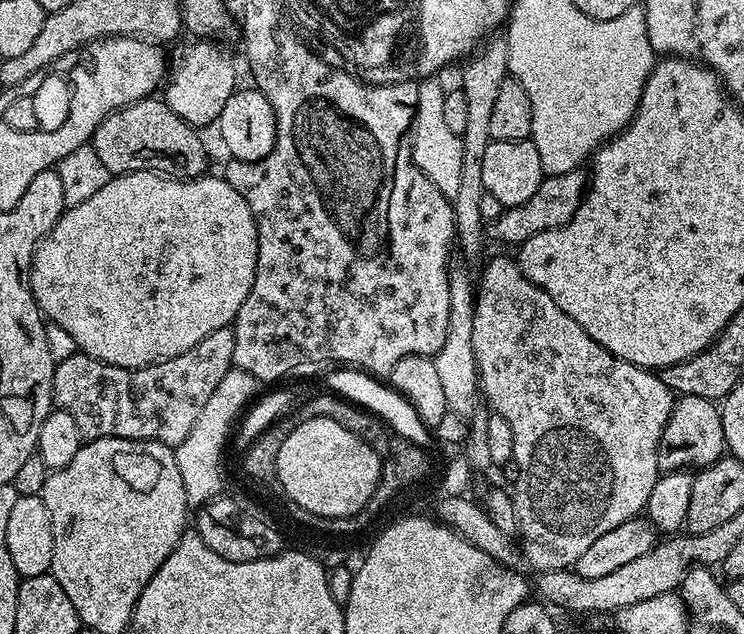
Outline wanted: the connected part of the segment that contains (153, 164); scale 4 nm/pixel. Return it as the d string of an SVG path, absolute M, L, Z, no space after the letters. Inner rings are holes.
M149 98L110 113L98 130L94 130L90 143L112 176L127 172L157 172L173 180L195 180L209 171L204 140L196 132L199 131L178 118L163 99Z

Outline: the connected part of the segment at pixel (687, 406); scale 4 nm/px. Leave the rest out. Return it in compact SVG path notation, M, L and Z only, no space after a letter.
M680 396L673 403L672 413L658 442L658 466L661 473L707 468L725 455L720 409L713 401L697 396Z

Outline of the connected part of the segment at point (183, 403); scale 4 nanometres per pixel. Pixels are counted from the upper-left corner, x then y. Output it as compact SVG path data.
M231 327L214 330L198 346L178 354L178 358L163 360L157 364L147 364L144 368L119 368L106 362L98 362L85 352L77 351L70 358L59 361L52 379L52 398L57 409L65 411L74 418L81 437L85 441L117 436L123 440L157 440L169 446L182 443L186 434L194 430L202 406L210 399L210 394L218 387L218 382L234 367L234 334Z

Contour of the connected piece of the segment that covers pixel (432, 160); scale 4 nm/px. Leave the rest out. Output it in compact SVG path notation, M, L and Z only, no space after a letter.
M424 82L419 85L414 97L414 115L412 118L412 161L438 186L438 190L446 197L452 198L458 192L461 185L462 158L464 157L464 141L454 135L442 119L442 98L445 94L443 87L432 84L436 82Z

